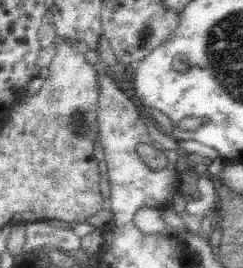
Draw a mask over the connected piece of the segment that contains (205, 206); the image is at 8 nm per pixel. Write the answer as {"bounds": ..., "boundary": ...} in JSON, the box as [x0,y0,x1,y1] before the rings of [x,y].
{"bounds":[185,175,216,241],"boundary":[[[208,175],[200,176],[197,184],[200,188],[200,198],[186,202],[185,210],[188,214],[201,218],[199,233],[206,241],[212,232],[211,221],[216,219],[214,212],[216,180],[208,178]]]}

